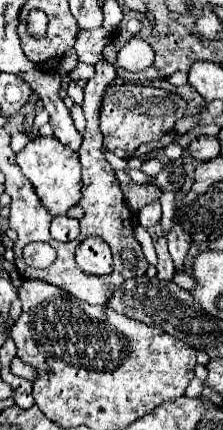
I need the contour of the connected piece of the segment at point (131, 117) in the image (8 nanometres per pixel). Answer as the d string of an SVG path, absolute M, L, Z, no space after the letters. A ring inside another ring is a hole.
M112 84L104 94L104 104L100 112L100 130L104 134L104 146L120 158L130 158L144 144L160 140L176 120L186 114L186 102L162 88L134 86L134 84Z

